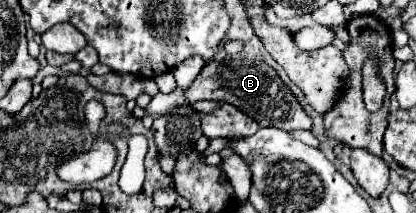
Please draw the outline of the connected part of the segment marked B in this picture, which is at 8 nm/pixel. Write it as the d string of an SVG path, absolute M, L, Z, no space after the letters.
M213 60L213 64L207 64L197 80L191 84L191 88L185 92L189 102L197 100L225 100L247 116L251 116L259 126L273 126L285 132L293 130L311 130L313 120L303 110L299 100L293 96L293 92L285 86L285 82L277 76L277 72L263 64L261 60Z

